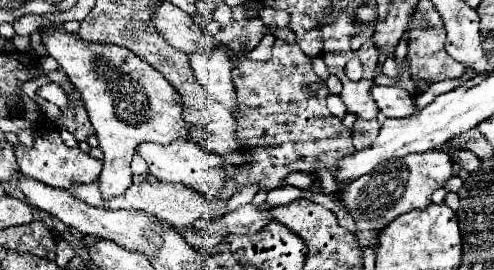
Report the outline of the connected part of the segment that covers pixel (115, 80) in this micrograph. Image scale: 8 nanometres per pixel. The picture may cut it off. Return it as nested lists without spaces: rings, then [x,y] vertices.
[[[59,25],[41,29],[47,55],[59,63],[69,81],[81,91],[85,109],[99,139],[99,147],[103,149],[103,171],[99,175],[103,197],[111,199],[115,195],[121,195],[133,183],[129,163],[139,143],[155,141],[167,145],[175,141],[175,135],[185,133],[189,137],[183,115],[179,115],[179,121],[175,117],[175,99],[179,93],[175,95],[171,83],[167,83],[167,79],[163,79],[155,67],[145,63],[145,59],[127,51],[127,47],[89,43]]]

